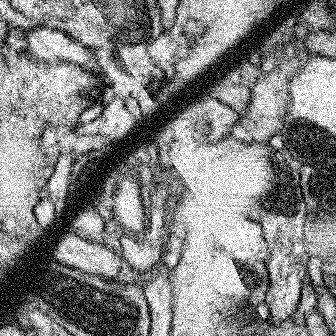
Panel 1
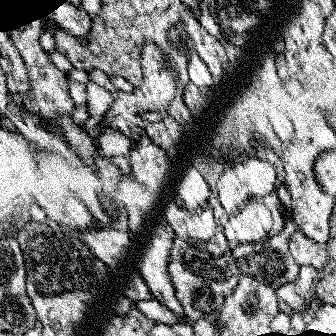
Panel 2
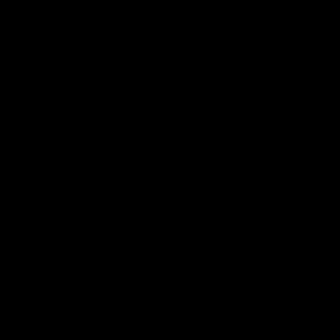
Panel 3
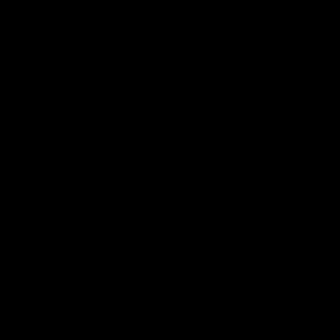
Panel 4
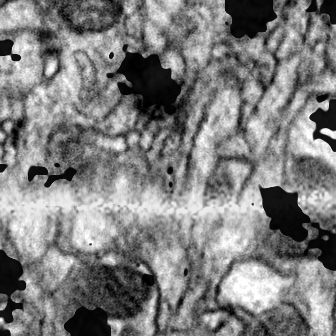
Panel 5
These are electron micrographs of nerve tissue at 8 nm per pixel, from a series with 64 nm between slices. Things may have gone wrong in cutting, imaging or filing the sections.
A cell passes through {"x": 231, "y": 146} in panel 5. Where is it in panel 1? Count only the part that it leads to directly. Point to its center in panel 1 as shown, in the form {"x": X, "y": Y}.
{"x": 235, "y": 97}

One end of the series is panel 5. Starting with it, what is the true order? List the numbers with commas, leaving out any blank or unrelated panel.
5, 2, 1

